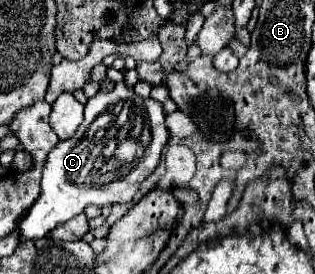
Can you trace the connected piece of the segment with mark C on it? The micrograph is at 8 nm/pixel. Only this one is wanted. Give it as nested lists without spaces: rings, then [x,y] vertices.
[[[108,68],[108,78],[114,86],[88,100],[84,122],[76,134],[70,140],[58,142],[48,154],[42,192],[18,226],[22,242],[44,238],[58,224],[82,214],[90,204],[104,208],[130,202],[140,184],[156,170],[162,150],[170,140],[162,104],[138,96],[134,88],[124,84],[124,72],[120,70]]]

